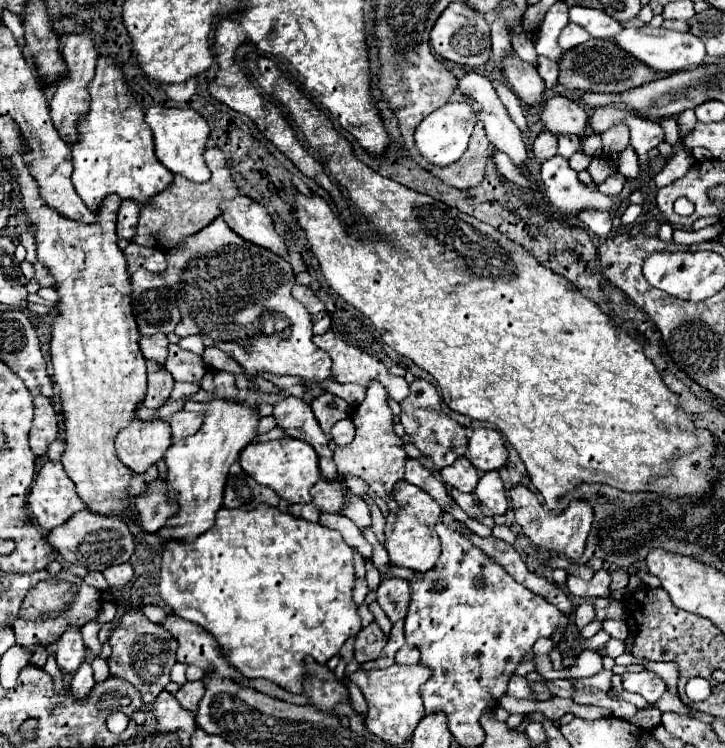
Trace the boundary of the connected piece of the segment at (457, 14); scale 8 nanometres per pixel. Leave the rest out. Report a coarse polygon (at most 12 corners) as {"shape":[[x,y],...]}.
{"shape":[[452,3],[430,45],[458,65],[490,59],[490,25],[472,7]]}

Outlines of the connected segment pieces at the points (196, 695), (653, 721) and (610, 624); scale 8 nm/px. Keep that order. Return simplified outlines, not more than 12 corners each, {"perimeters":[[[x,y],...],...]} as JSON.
{"perimeters":[[[186,681],[176,691],[178,703],[196,711],[202,695],[202,681]],[[642,709],[630,721],[650,731],[660,725],[660,709]],[[604,621],[602,629],[626,641],[628,625],[624,621]]]}

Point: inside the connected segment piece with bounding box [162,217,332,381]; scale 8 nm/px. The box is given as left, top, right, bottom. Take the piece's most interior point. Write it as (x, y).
(236, 296)

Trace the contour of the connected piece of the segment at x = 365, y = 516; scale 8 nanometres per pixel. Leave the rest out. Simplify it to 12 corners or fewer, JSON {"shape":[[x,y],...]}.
{"shape":[[348,493],[342,515],[358,527],[370,527],[368,505]]}

